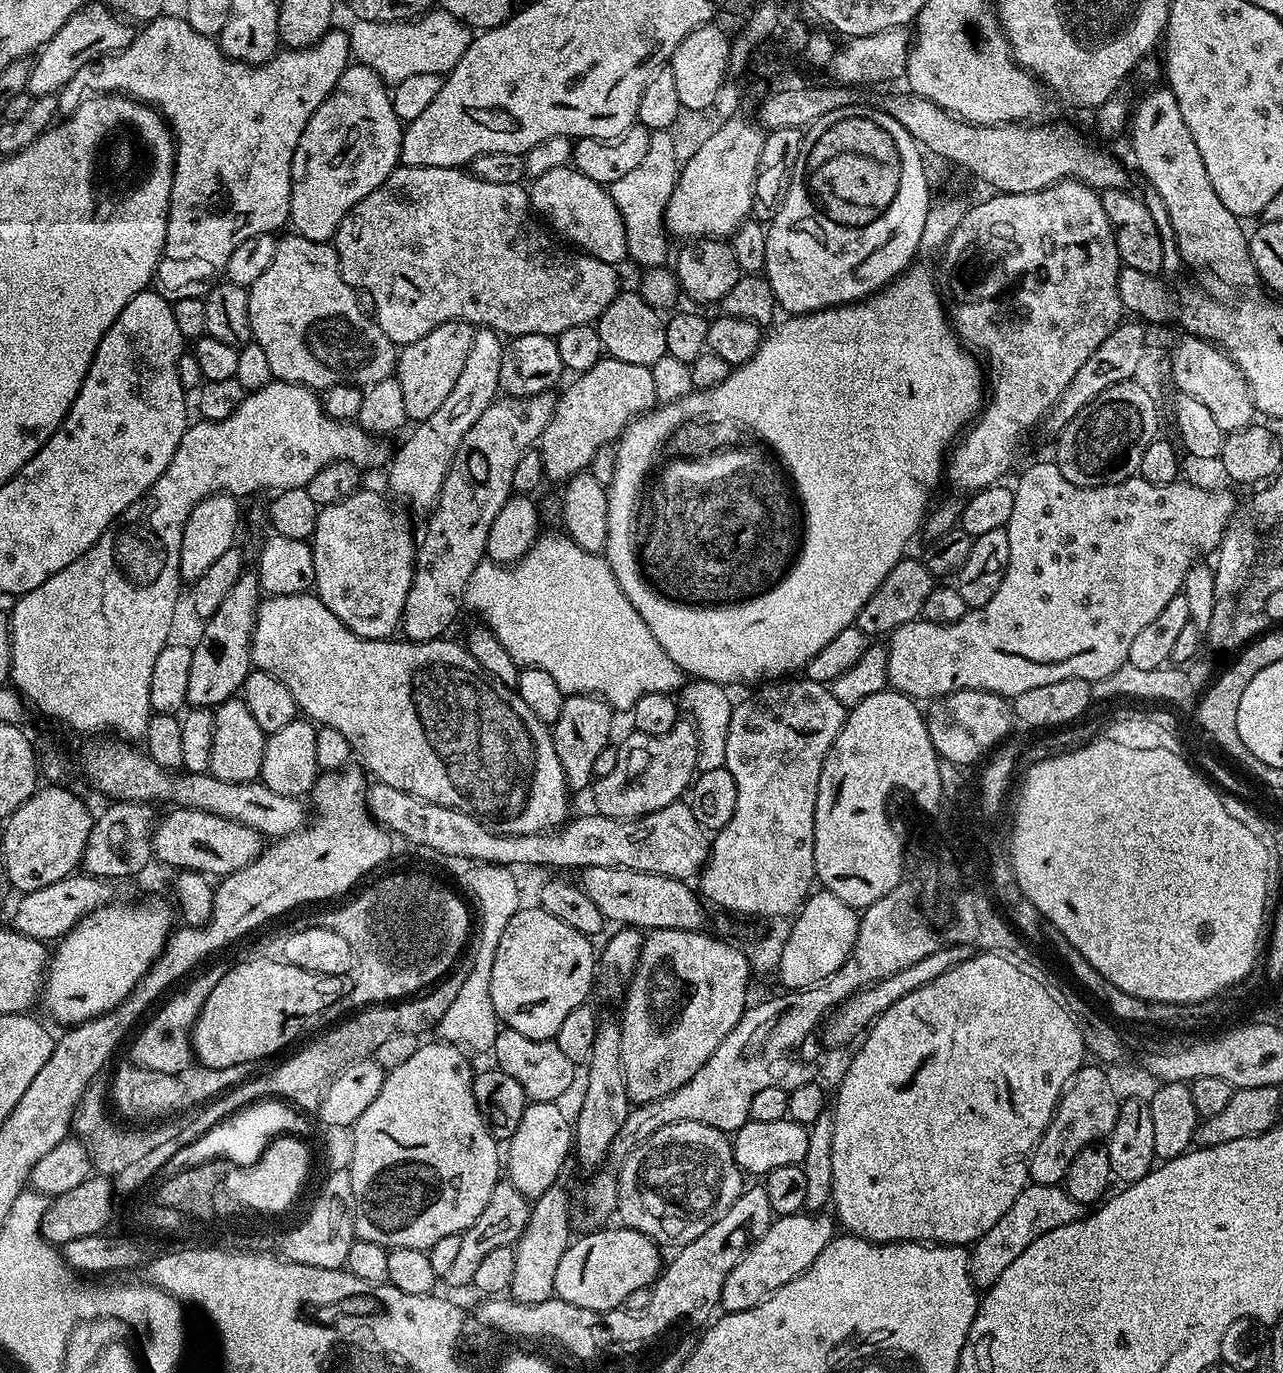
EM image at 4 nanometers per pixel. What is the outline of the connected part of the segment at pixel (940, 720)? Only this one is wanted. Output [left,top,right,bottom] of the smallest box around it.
[926,690,1014,766]

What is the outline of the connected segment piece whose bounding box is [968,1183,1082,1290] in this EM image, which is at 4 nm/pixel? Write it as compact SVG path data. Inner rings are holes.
M1029 1183L1022 1194L1018 1194L1014 1206L1010 1206L1010 1210L1006 1210L1006 1214L1002 1214L1002 1218L998 1218L990 1230L986 1230L983 1238L971 1245L968 1269L972 1283L980 1290L991 1288L994 1282L998 1282L1002 1270L1006 1270L1006 1266L1010 1266L1010 1262L1014 1262L1014 1258L1018 1258L1018 1254L1022 1254L1022 1250L1034 1242L1034 1238L1081 1219L1081 1216L1082 1206L1074 1202L1074 1198L1070 1198L1060 1184Z

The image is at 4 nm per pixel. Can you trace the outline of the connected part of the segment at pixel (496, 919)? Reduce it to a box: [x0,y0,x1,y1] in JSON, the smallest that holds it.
[436,863,522,1053]

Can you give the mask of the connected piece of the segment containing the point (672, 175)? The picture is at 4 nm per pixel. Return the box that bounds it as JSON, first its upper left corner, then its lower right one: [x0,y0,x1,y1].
[608,129,680,269]

